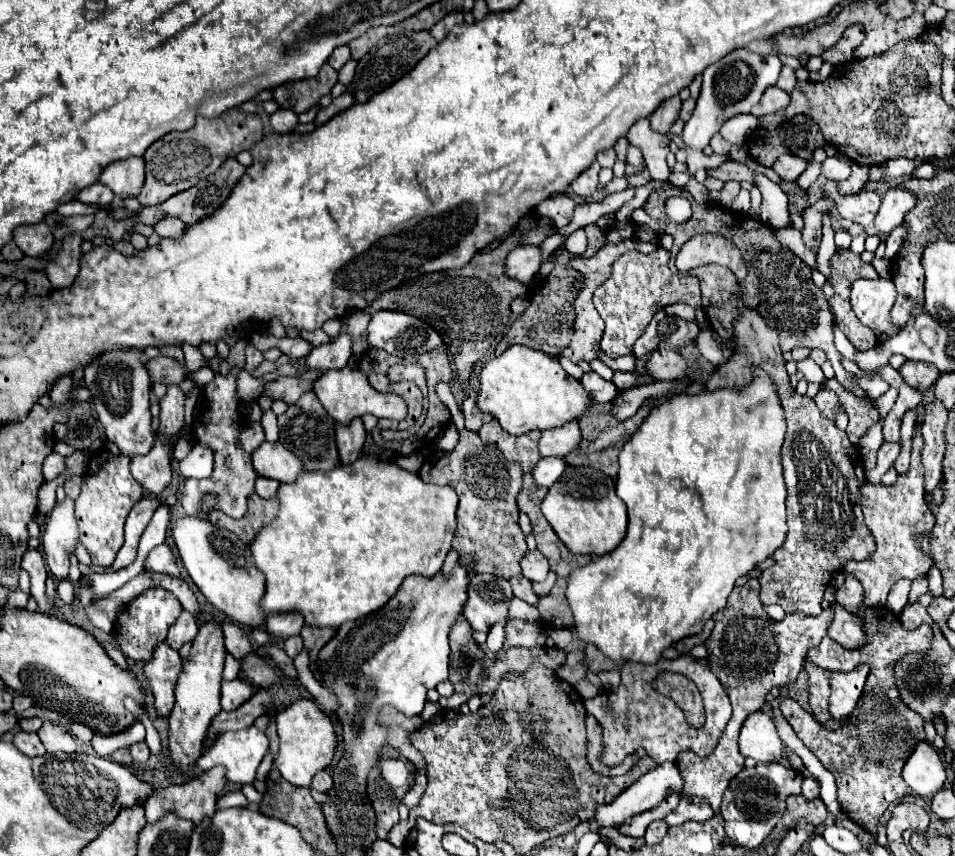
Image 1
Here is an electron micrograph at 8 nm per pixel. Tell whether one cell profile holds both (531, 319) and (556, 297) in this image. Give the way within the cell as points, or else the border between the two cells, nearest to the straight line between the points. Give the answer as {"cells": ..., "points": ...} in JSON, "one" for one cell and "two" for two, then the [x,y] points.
{"cells":"one","points":[[543,307]]}

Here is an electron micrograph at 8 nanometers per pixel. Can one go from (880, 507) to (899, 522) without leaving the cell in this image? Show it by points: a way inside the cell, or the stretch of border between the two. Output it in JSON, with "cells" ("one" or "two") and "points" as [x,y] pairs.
{"cells":"one","points":[[890,525]]}

